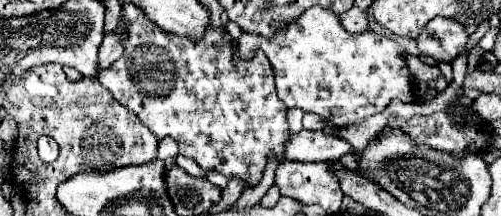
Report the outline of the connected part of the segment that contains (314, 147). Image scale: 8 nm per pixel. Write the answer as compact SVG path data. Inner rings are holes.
M301 130L293 134L285 146L287 160L299 162L321 162L321 160L339 160L343 154L351 152L351 144L335 134L309 132Z

